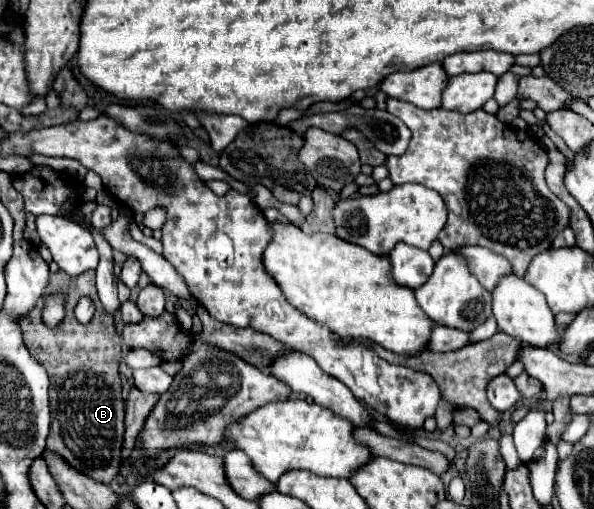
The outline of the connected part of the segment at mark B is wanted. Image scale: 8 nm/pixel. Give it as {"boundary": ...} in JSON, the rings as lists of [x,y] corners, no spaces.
{"boundary":[[[88,271],[76,277],[70,283],[68,295],[70,295],[68,299],[70,309],[76,307],[80,297],[90,297],[98,313],[94,313],[94,317],[86,325],[78,323],[74,313],[66,313],[66,319],[58,327],[48,329],[40,319],[42,307],[34,307],[28,315],[20,317],[20,331],[22,331],[22,339],[28,351],[36,359],[40,359],[40,363],[46,367],[50,375],[52,425],[50,425],[50,437],[48,437],[46,449],[60,455],[76,471],[108,485],[120,471],[120,449],[122,449],[122,439],[124,439],[124,401],[122,401],[122,387],[120,387],[120,373],[118,373],[118,365],[122,357],[122,337],[118,337],[114,329],[114,319],[104,317],[104,313],[100,313],[102,309],[100,309],[100,301],[96,301],[94,271]]]}

